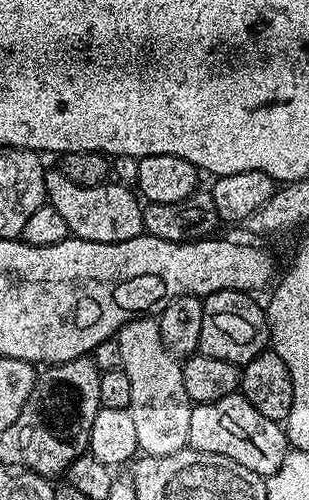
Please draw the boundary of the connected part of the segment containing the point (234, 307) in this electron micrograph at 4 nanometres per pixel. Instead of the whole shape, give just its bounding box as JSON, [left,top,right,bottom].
[198,291,269,365]

